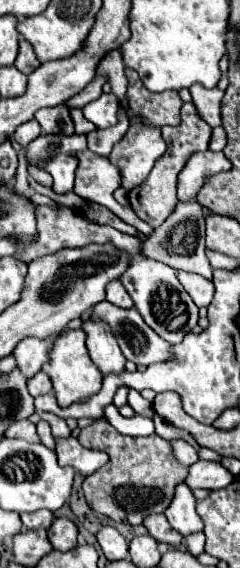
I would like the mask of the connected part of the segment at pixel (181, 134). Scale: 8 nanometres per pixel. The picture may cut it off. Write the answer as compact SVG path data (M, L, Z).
M184 103L182 105L178 125L164 125L162 127L162 137L168 143L166 153L154 163L148 179L128 193L130 207L150 227L160 227L172 215L172 211L176 209L176 203L178 203L178 199L176 199L176 177L178 177L178 173L182 171L182 167L186 165L186 161L192 153L208 149L210 133L212 133L212 127L208 127L208 123L204 123L200 119L194 103Z

